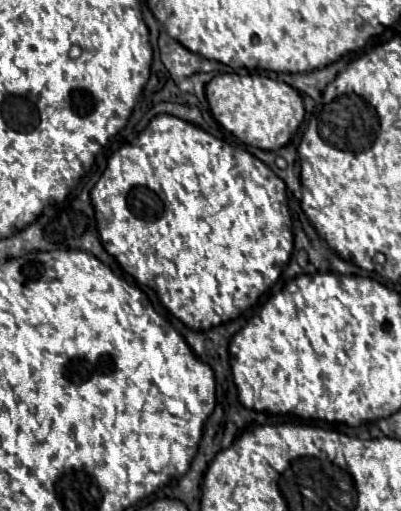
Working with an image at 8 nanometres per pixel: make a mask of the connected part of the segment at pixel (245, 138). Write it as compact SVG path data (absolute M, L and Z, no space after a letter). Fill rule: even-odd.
M224 73L215 76L205 86L205 94L215 120L241 142L261 150L279 150L285 146L305 116L303 100L295 88L259 74L240 76Z

